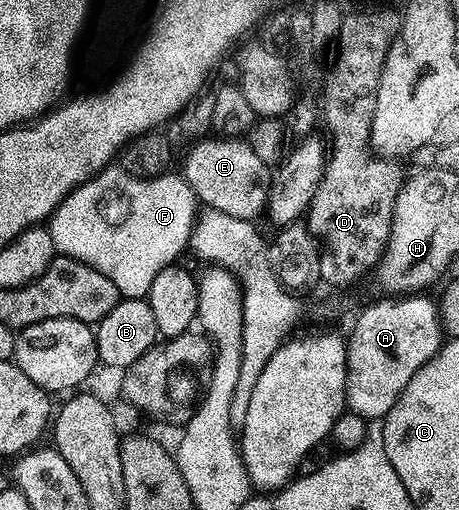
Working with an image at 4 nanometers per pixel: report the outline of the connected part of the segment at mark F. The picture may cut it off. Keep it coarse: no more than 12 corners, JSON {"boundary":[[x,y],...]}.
{"boundary":[[120,166],[69,193],[54,249],[126,300],[190,247],[184,175]]}

